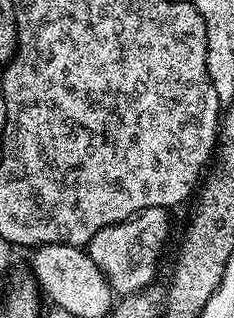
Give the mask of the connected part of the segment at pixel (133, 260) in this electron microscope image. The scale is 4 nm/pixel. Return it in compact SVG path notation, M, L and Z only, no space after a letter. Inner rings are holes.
M165 207L144 209L128 221L102 227L102 231L98 231L98 235L88 241L88 255L108 280L113 294L128 297L157 280L156 268L160 265L160 256L164 253L164 244L167 243L168 232L172 229L168 213L169 210Z

